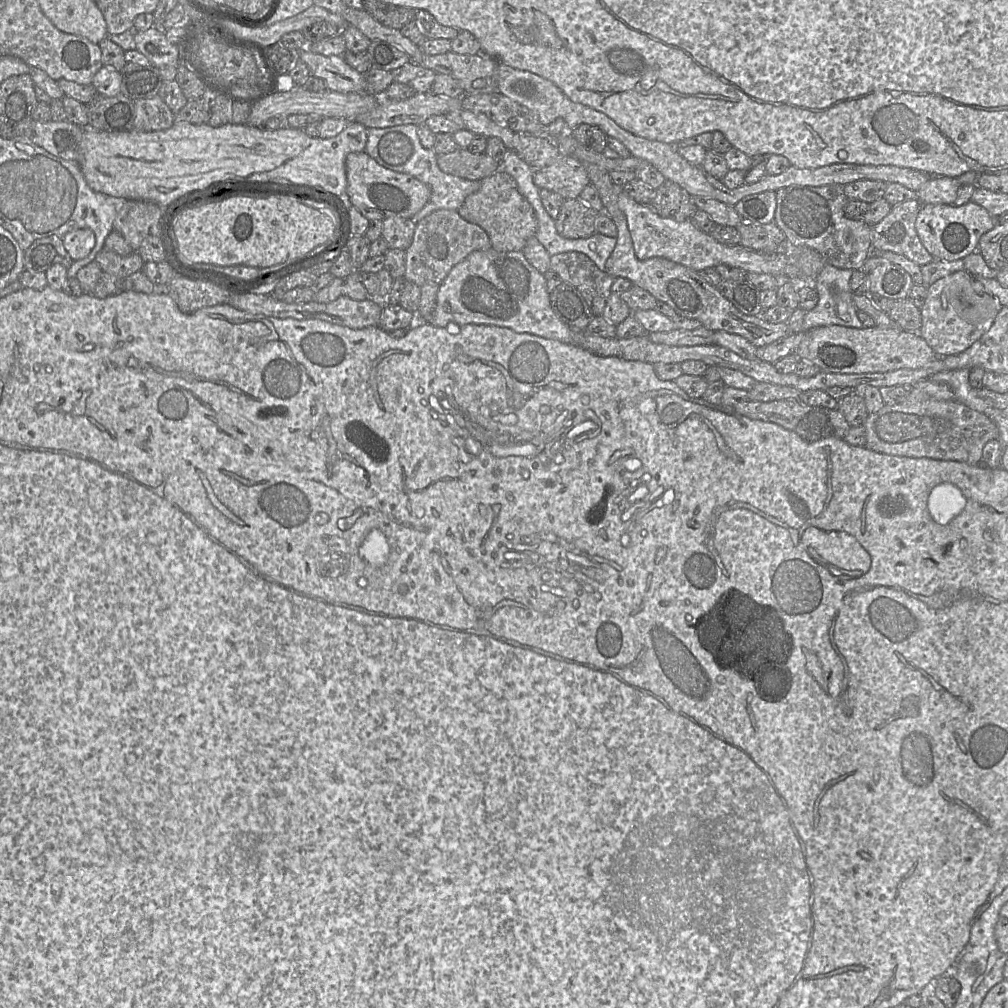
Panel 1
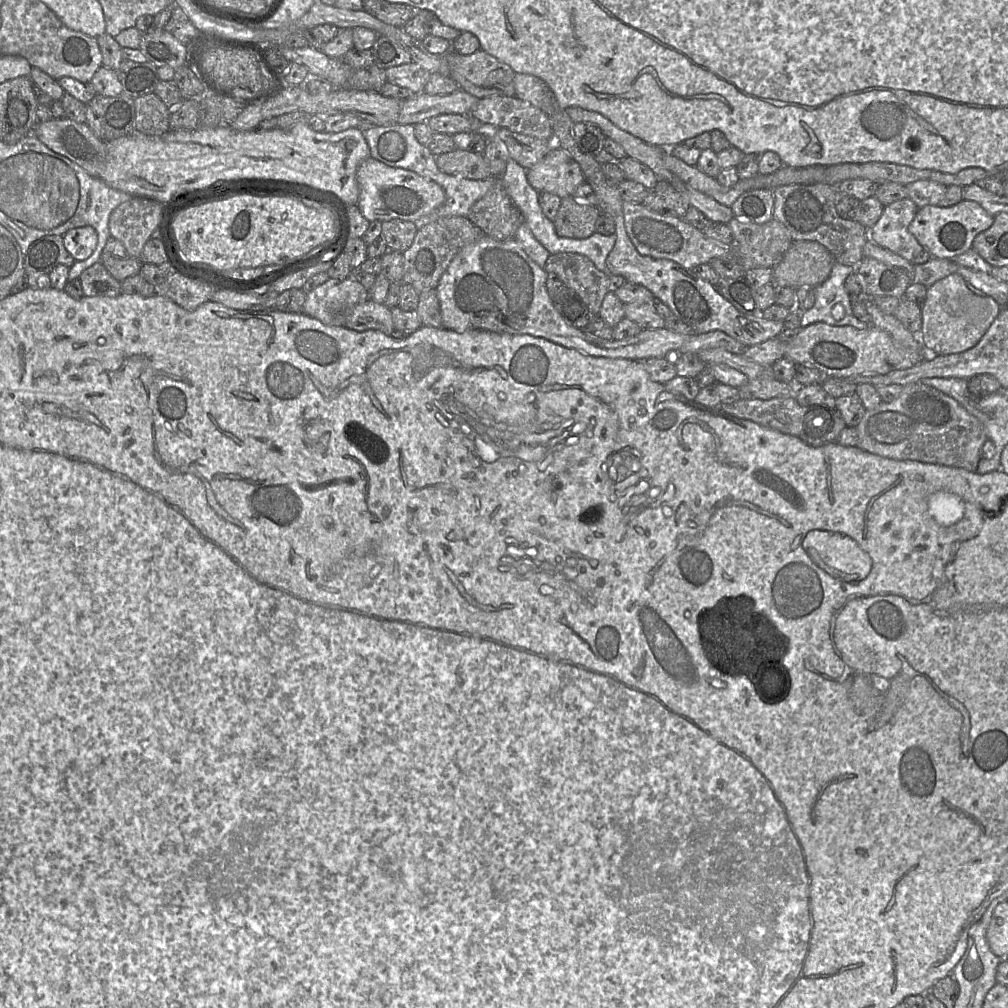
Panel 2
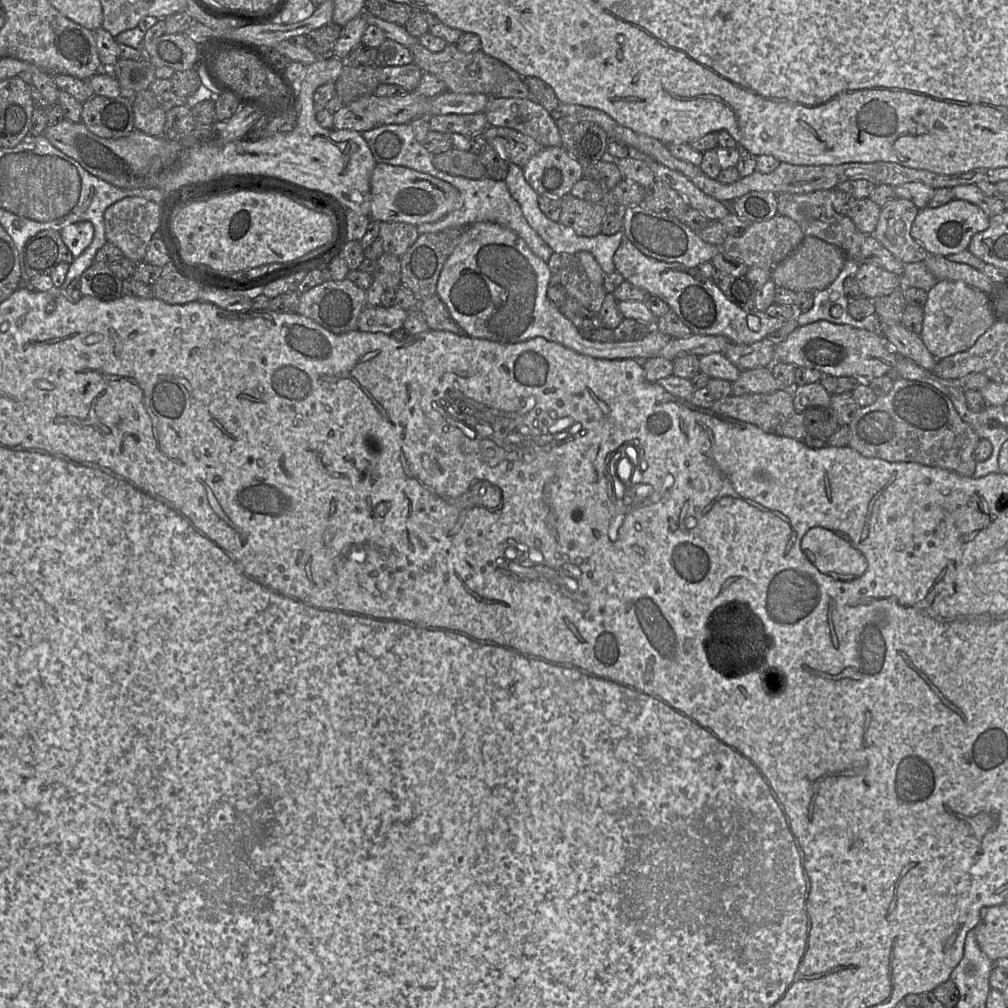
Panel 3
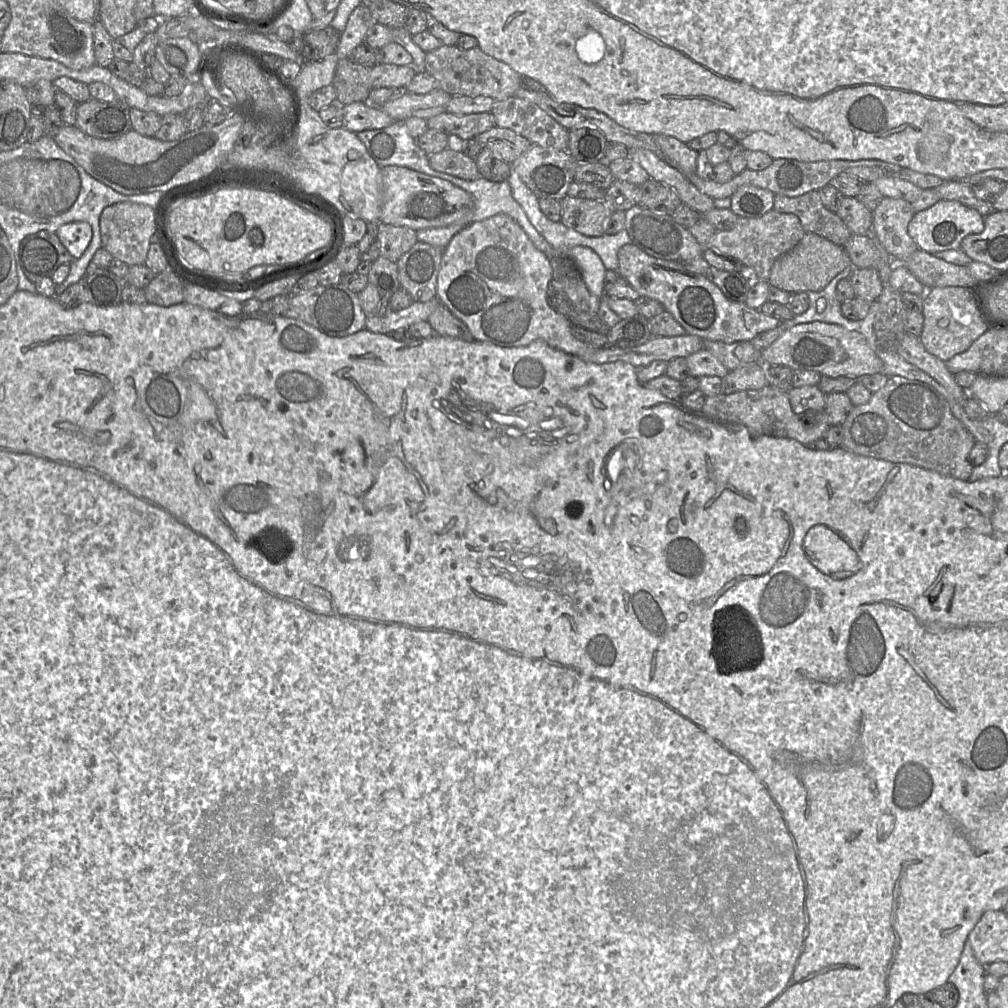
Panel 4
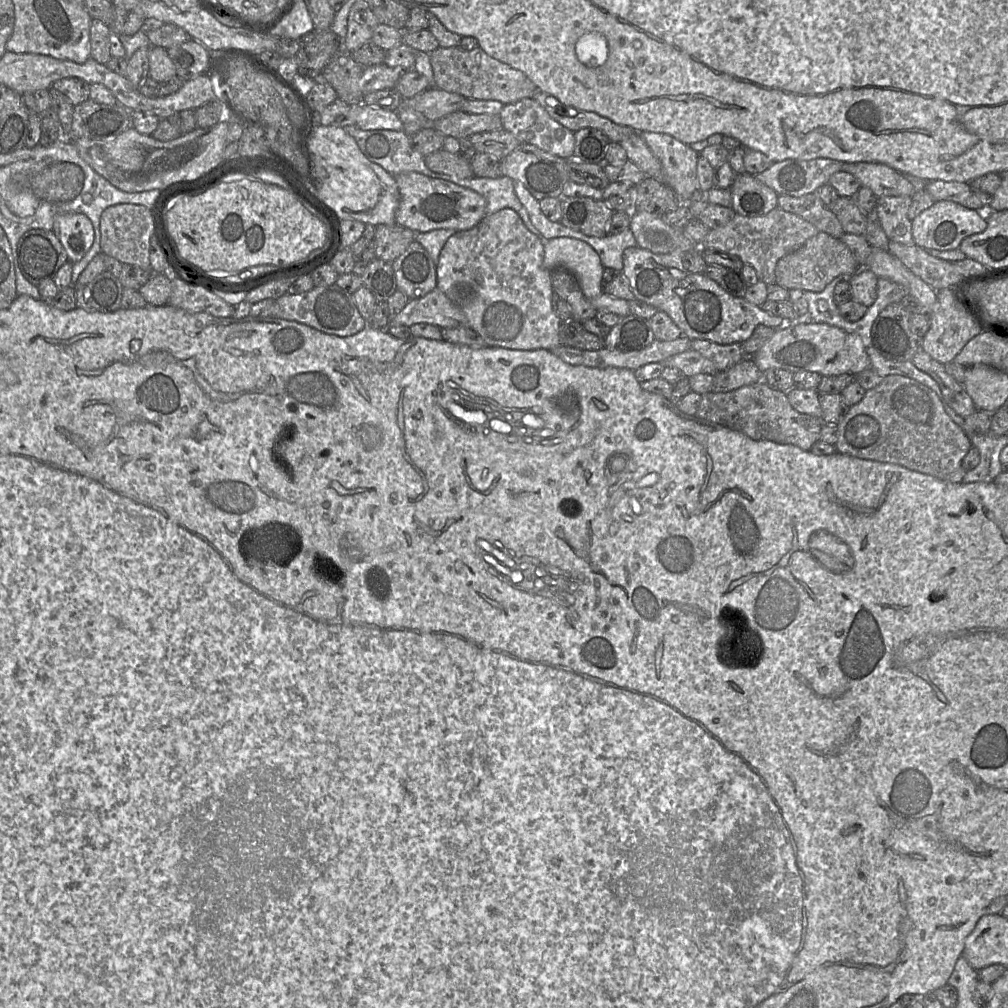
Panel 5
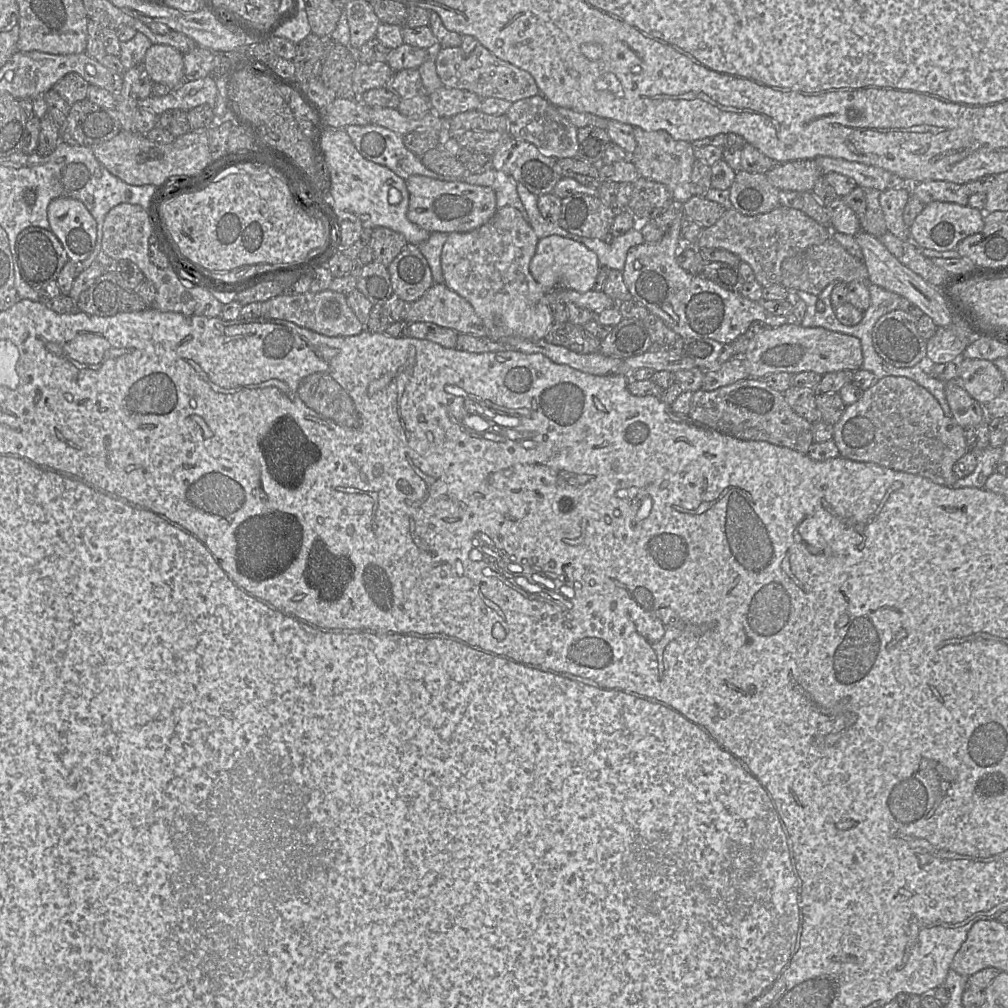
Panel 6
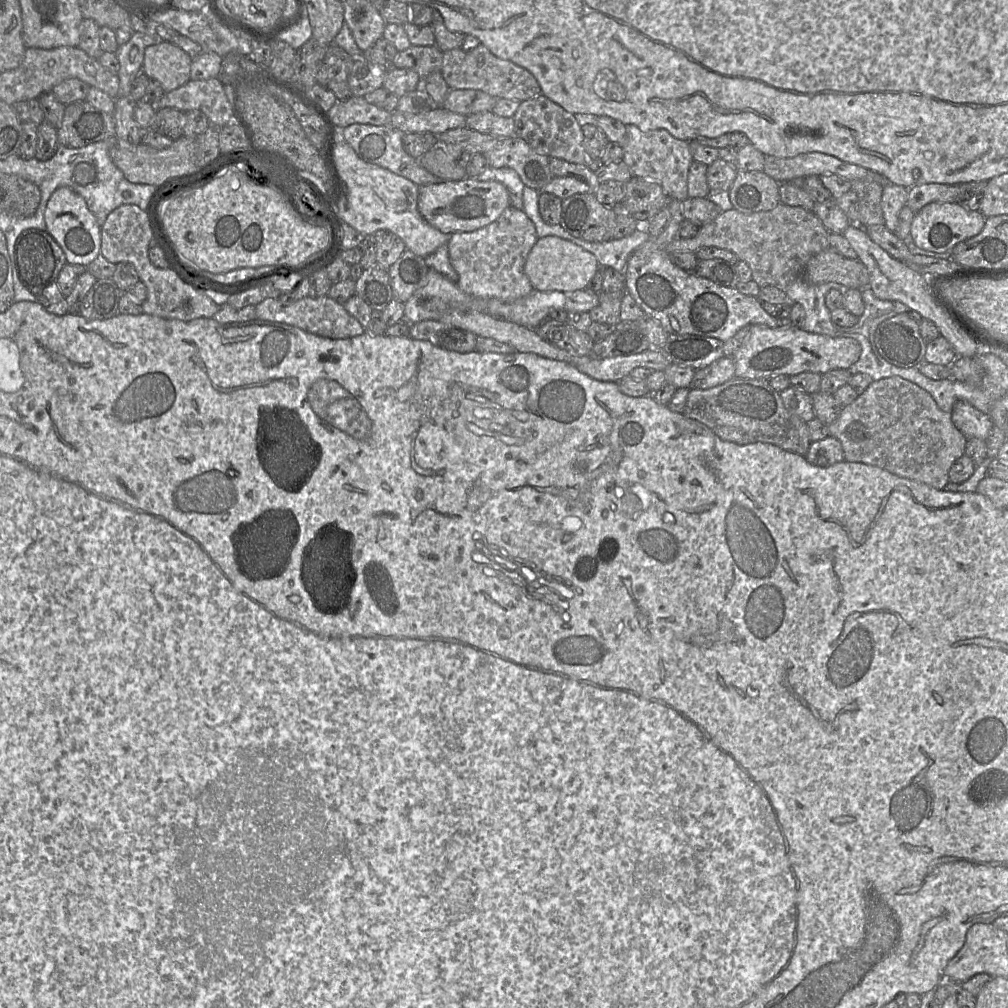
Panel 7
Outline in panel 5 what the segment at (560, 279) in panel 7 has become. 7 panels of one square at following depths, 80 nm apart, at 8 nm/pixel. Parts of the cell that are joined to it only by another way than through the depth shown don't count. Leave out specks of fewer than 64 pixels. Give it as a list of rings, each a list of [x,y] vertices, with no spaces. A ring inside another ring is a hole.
[[[567,237],[544,240],[543,267],[550,271],[557,268],[568,270],[589,300],[603,293],[604,266],[598,253],[583,241]]]

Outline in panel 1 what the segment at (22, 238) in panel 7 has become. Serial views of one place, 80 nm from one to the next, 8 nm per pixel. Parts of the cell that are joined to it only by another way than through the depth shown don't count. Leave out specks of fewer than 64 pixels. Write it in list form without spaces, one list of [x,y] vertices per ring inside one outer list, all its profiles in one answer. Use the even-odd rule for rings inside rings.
[[[59,236],[36,240],[24,251],[24,268],[30,272],[46,272],[54,264],[62,264],[68,269],[72,263]]]

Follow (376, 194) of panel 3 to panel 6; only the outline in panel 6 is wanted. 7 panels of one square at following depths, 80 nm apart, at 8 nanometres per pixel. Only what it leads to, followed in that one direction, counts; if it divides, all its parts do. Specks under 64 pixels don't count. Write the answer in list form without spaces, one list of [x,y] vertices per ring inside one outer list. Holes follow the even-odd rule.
[[[411,175],[405,182],[409,193],[407,218],[428,232],[469,232],[487,222],[497,211],[496,195],[489,187],[461,181],[440,181],[422,175]]]

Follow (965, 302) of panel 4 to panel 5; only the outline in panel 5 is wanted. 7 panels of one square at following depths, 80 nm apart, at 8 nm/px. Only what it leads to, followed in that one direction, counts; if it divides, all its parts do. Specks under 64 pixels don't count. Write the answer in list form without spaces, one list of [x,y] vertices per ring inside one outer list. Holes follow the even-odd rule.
[[[951,288],[937,291],[937,301],[929,313],[930,327],[921,338],[921,347],[933,359],[942,364],[953,361],[970,339],[980,334],[980,329],[974,318],[955,299]]]

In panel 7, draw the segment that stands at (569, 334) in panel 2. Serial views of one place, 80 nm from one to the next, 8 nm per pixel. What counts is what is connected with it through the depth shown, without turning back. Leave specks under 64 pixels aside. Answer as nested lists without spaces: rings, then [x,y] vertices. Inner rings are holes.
[[[507,207],[492,223],[471,232],[455,232],[448,244],[449,259],[458,274],[457,286],[465,293],[480,298],[514,301],[534,289],[524,273],[526,259],[538,240],[534,223],[524,211]]]

